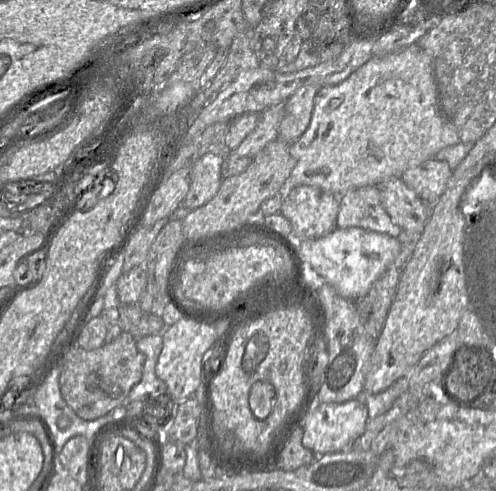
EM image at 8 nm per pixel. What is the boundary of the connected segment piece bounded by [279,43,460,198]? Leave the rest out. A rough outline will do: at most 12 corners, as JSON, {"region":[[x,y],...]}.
{"region":[[415,43],[318,88],[279,195],[340,198],[459,142]]}

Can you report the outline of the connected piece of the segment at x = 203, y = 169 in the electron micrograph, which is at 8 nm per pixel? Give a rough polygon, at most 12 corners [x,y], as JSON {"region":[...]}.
{"region":[[207,152],[196,161],[182,207],[213,199],[227,156]]}

